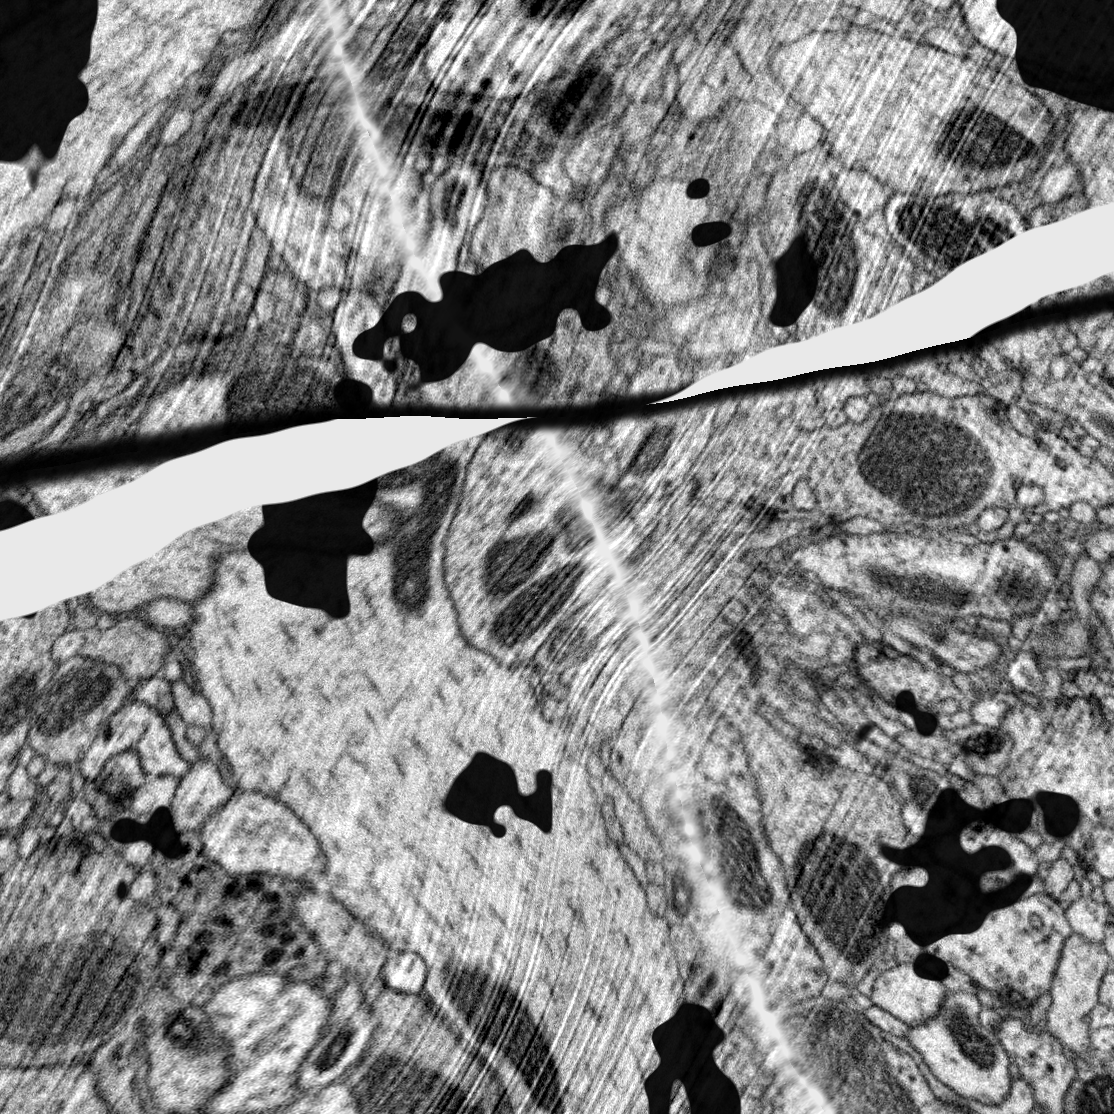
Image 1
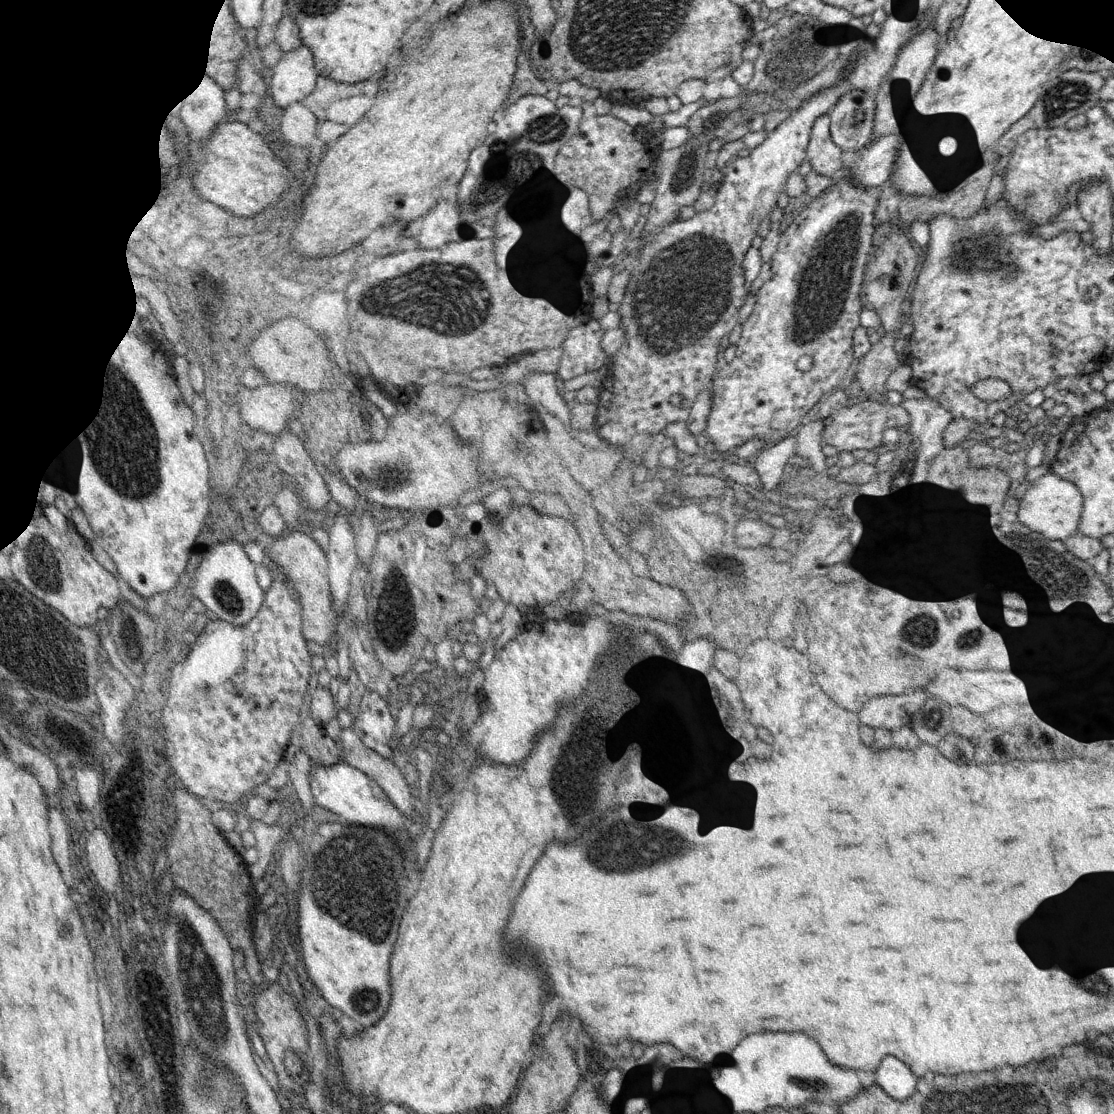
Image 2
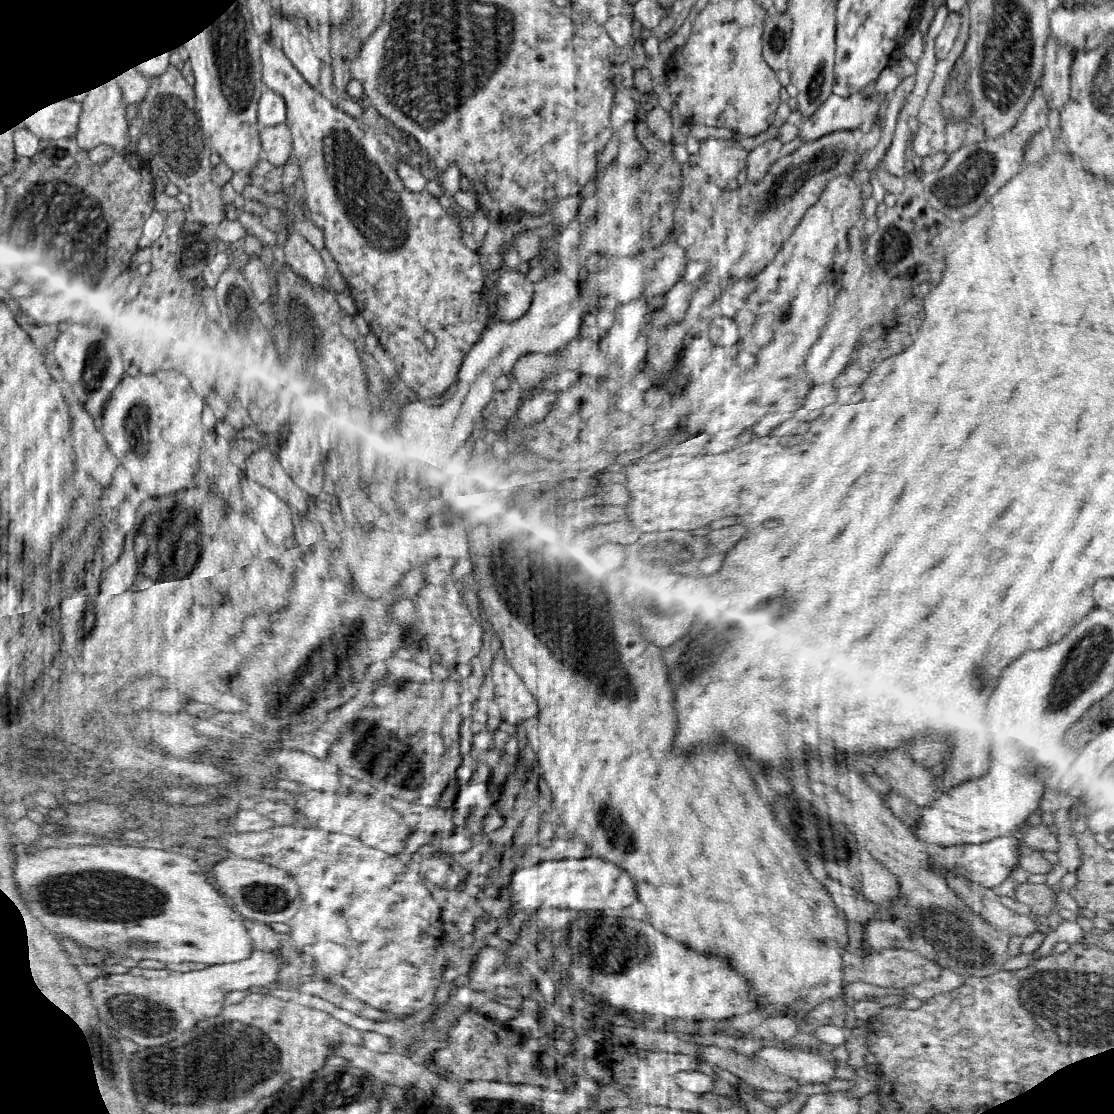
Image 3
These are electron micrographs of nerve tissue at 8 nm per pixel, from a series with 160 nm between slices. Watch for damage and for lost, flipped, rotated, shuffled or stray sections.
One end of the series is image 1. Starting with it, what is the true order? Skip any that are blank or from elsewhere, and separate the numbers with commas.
1, 2, 3

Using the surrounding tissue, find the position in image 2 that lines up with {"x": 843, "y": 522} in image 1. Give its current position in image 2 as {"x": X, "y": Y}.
{"x": 696, "y": 406}

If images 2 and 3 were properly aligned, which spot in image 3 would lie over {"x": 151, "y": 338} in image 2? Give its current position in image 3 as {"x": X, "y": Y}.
{"x": 10, "y": 825}

